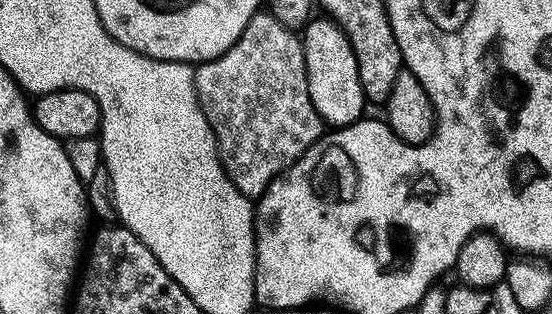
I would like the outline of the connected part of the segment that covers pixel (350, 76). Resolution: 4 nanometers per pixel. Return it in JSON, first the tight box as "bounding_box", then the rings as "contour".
{"bounding_box":[302,18,366,129],"contour":[[[313,18],[302,30],[310,102],[314,102],[314,110],[318,110],[325,125],[333,129],[347,128],[365,115],[366,90],[360,81],[358,62],[352,43],[348,41],[347,31],[335,19],[328,19]]]}

